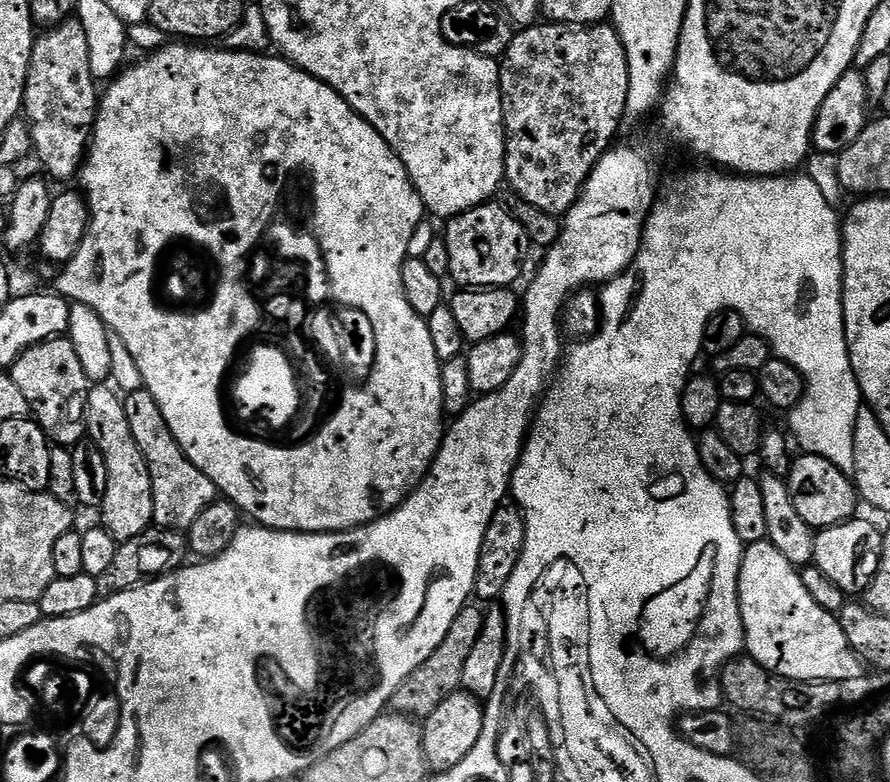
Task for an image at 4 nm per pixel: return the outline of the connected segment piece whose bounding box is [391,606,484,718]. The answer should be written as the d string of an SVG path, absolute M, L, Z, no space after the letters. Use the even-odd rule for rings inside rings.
M465 606L460 611L458 618L454 618L454 624L450 626L450 632L446 634L446 638L442 638L442 646L438 646L438 650L434 650L434 654L430 654L430 658L426 658L426 662L422 662L422 666L418 666L418 670L414 670L414 674L410 674L406 682L398 686L391 703L397 713L413 718L426 718L438 705L446 702L450 694L461 691L462 669L466 666L466 658L470 658L470 650L474 650L474 642L478 642L478 634L482 634L484 625L484 612L472 607Z

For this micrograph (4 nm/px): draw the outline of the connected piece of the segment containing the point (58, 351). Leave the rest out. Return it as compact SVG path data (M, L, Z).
M66 338L44 340L20 353L10 369L14 386L22 390L28 411L49 441L56 446L75 446L85 439L84 415L88 405L90 381L74 346Z

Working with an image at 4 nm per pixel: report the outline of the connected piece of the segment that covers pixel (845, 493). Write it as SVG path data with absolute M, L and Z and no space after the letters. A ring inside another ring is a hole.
M797 455L793 459L792 469L788 471L786 479L794 507L813 530L844 524L857 515L856 507L861 507L860 494L851 475L838 470L834 462L821 456Z

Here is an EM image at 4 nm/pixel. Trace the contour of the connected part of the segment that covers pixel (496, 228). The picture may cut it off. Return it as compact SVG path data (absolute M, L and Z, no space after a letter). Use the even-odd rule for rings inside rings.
M497 202L479 204L477 208L453 216L447 221L448 233L442 239L450 250L450 270L448 276L460 288L506 288L515 285L515 280L524 272L524 255L530 251L526 230L516 221L507 207Z

